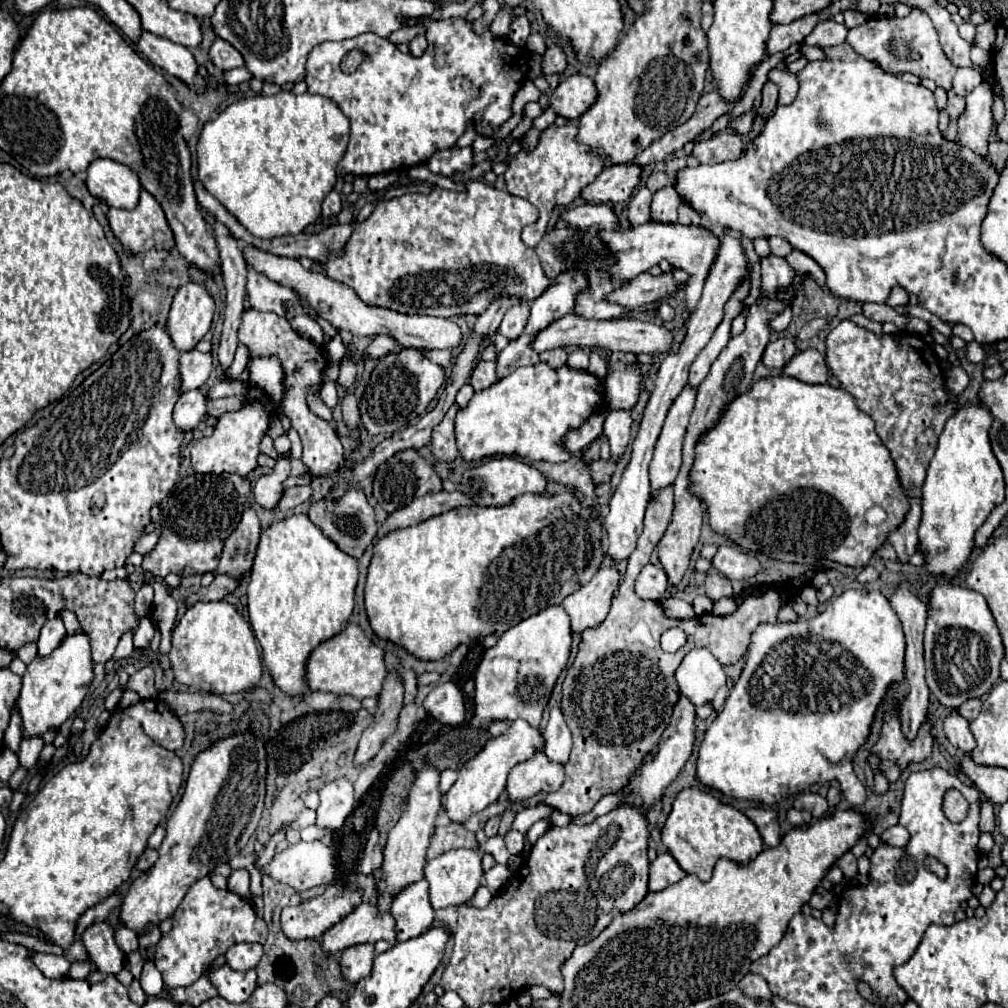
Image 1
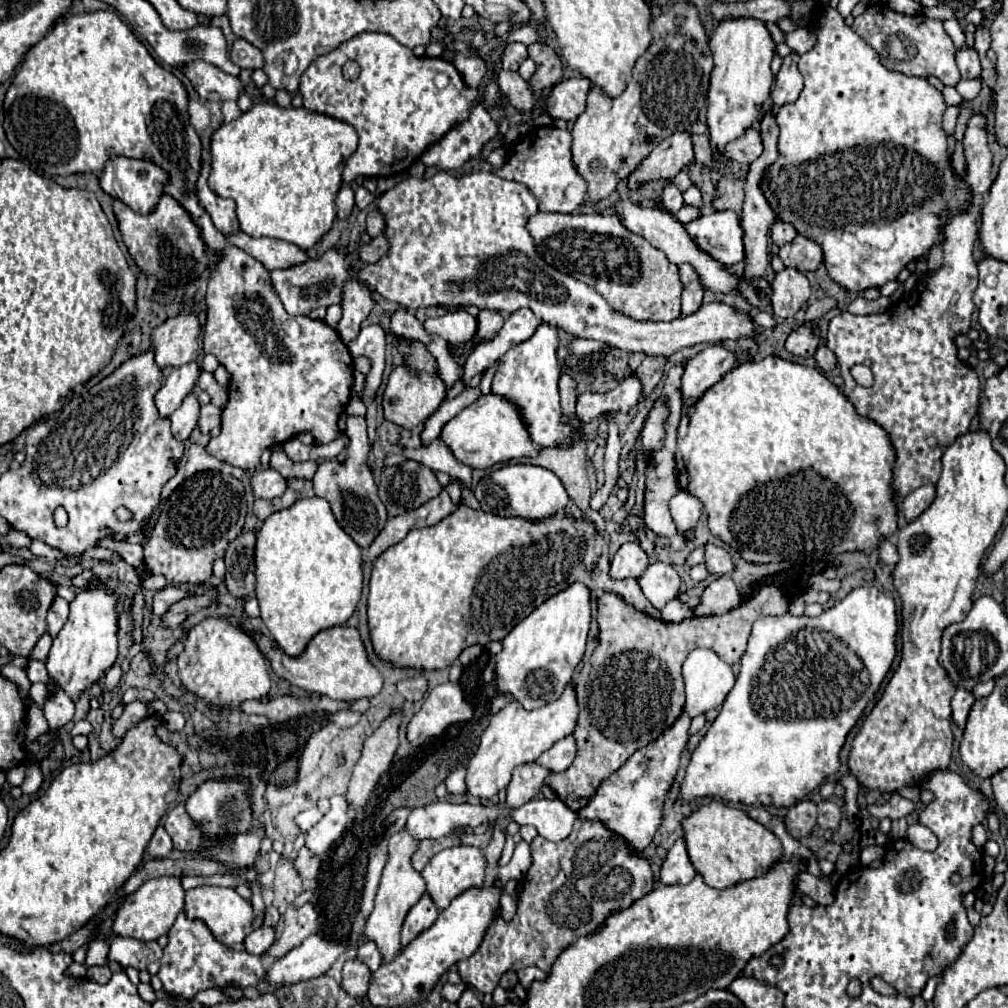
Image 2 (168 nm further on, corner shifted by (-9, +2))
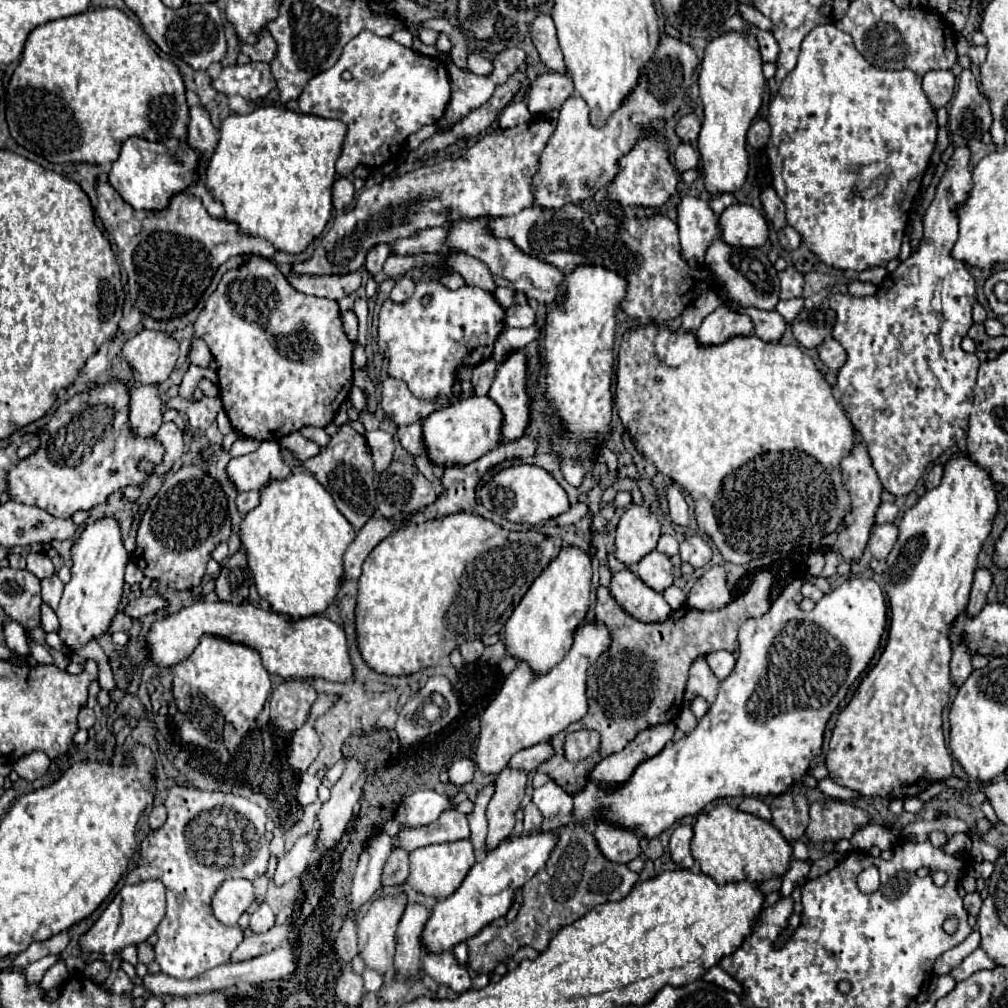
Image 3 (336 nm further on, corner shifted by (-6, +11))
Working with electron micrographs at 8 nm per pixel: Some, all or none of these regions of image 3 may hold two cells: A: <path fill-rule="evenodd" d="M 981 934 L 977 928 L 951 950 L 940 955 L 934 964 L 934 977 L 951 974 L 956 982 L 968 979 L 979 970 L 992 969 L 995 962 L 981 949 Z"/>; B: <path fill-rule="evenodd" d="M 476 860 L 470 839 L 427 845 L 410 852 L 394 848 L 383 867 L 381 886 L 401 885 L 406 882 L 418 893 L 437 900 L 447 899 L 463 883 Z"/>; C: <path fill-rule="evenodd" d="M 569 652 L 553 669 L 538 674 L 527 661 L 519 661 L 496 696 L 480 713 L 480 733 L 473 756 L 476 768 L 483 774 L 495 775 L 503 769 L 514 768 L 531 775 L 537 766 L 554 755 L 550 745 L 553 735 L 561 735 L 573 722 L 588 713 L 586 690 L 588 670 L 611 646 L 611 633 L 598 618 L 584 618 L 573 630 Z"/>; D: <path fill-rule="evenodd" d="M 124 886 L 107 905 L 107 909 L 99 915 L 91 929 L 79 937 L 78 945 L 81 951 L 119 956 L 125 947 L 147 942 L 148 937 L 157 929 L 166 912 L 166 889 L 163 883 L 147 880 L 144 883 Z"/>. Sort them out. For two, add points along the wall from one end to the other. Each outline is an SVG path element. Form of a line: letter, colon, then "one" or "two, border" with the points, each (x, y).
A: two, border (979, 946), (964, 959), (950, 973)
B: two, border (408, 852), (408, 874), (405, 879), (406, 881)
C: two, border (549, 742), (538, 742), (533, 746), (519, 750), (508, 761), (507, 767)
D: one

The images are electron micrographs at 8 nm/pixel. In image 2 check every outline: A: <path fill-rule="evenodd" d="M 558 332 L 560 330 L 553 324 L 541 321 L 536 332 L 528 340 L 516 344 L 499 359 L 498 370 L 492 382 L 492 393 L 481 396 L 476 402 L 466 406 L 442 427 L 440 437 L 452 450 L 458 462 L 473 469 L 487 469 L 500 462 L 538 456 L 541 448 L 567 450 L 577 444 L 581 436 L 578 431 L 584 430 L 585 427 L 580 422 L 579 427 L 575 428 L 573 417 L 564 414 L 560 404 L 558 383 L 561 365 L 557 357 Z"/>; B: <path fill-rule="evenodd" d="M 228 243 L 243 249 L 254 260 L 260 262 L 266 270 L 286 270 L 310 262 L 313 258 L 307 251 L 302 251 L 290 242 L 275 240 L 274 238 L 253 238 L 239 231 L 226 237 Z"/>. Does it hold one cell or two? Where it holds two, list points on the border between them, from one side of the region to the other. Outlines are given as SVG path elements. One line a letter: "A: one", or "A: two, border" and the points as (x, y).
A: two, border (492, 393), (503, 395), (519, 407), (529, 436), (540, 449)
B: one

